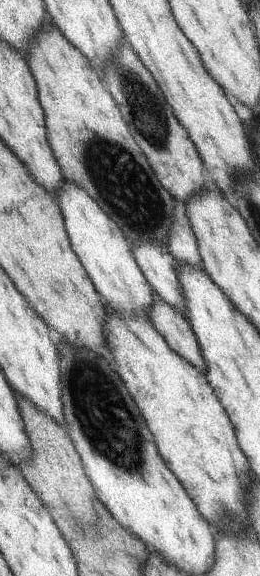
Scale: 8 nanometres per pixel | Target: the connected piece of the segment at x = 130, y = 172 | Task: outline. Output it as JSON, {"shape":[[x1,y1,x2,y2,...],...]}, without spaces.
{"shape":[[52,21,34,35,30,44,26,45,26,51,25,56,35,78,38,98,44,111,47,139,64,179,87,191,123,230,131,243,155,240,165,246,171,229,174,199,159,183,143,150,133,139,119,106,103,84,100,71,91,65,84,53,66,40]]}

